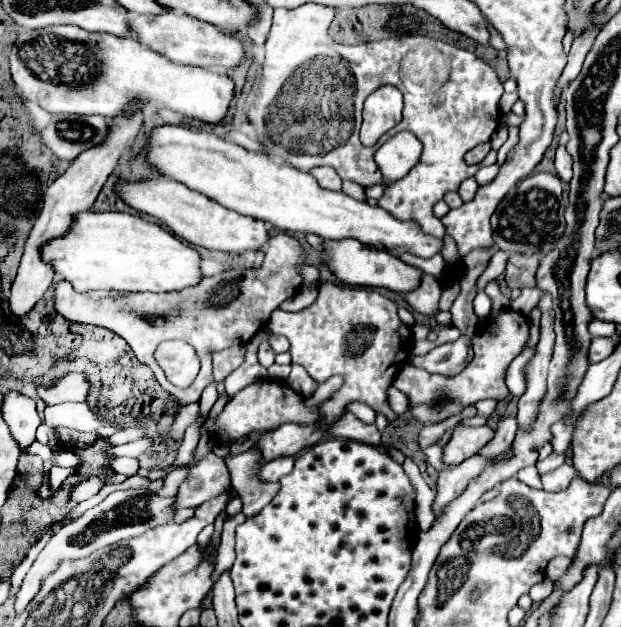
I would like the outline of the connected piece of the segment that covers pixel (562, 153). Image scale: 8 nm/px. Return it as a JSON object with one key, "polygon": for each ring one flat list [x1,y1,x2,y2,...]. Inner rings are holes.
{"polygon":[[559,145,559,147,557,147,555,169,557,169,557,175,559,175,563,181,569,181,571,175,573,175,573,171,571,171,571,155,567,155,565,145]]}

